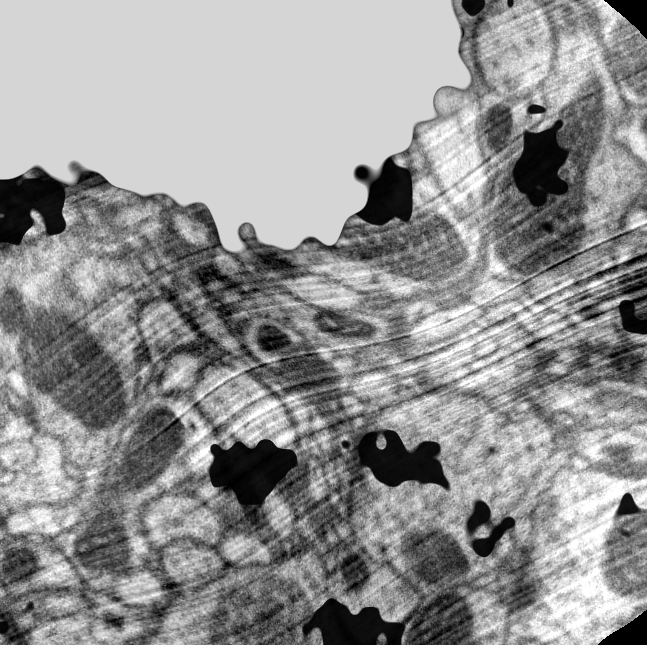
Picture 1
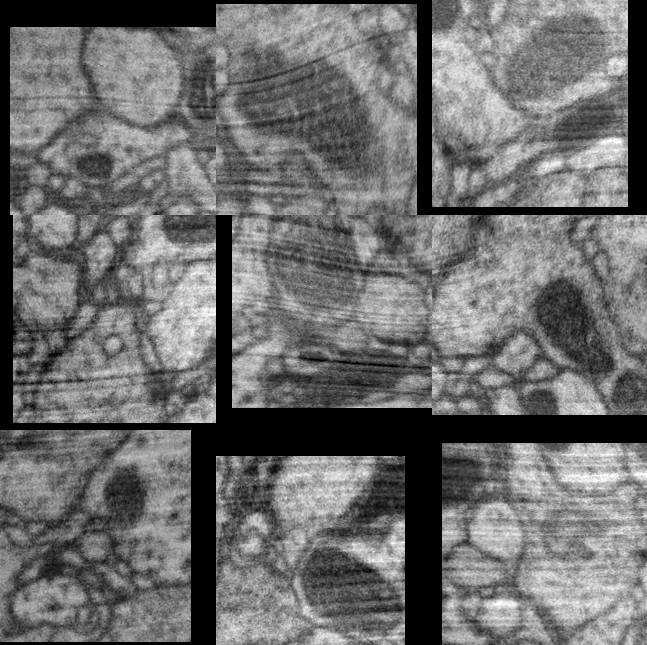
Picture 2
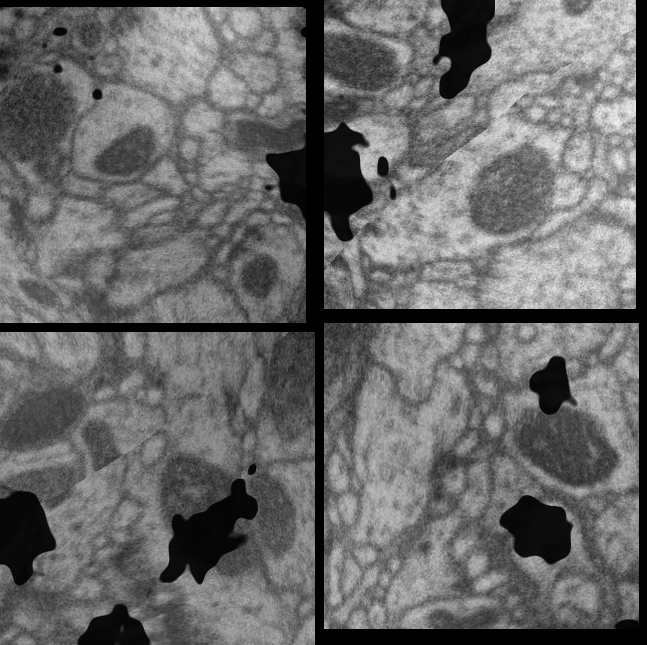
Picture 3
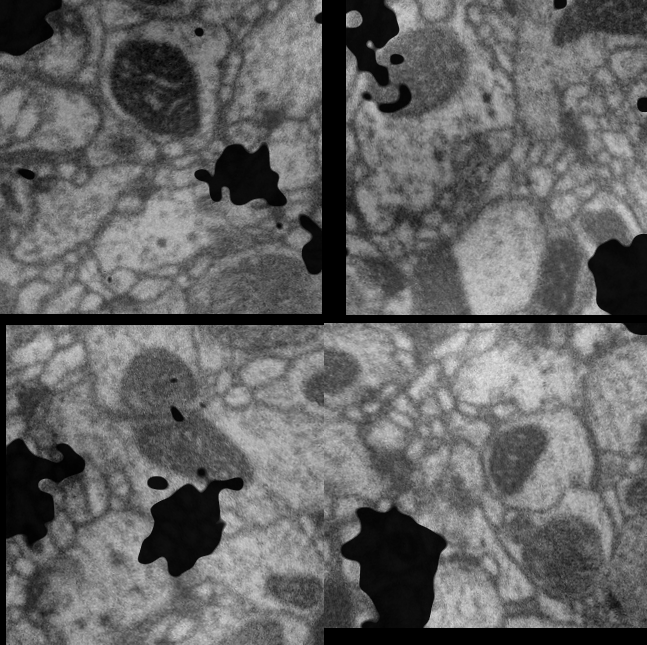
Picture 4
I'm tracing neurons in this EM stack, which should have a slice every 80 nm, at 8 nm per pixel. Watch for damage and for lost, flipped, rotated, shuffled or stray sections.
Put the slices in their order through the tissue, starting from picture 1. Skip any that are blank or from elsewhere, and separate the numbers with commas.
1, 2, 3, 4

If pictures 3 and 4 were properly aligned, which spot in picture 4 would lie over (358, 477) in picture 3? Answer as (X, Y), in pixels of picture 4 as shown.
(143, 269)

